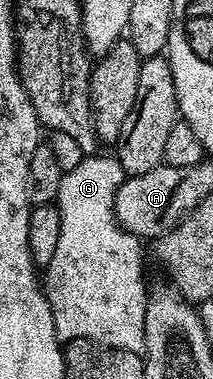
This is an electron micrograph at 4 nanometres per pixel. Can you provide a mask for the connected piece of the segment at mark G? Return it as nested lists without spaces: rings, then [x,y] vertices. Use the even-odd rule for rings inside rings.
[[[97,153],[81,160],[65,170],[62,185],[58,185],[54,202],[60,210],[62,229],[58,249],[54,249],[54,257],[50,257],[42,275],[44,293],[54,313],[54,329],[61,341],[88,339],[104,347],[140,353],[146,341],[146,305],[150,294],[149,288],[144,288],[142,241],[121,227],[114,213],[116,190],[123,185],[126,176],[122,165],[111,154]]]

